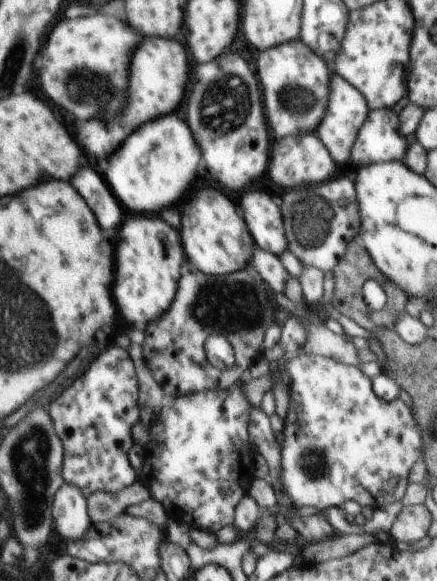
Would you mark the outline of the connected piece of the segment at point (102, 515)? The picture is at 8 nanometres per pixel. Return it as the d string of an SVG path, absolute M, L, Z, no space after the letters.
M136 480L120 493L93 492L86 498L86 503L91 523L101 524L101 522L121 516L130 506L151 498L156 498L156 496L147 486Z

